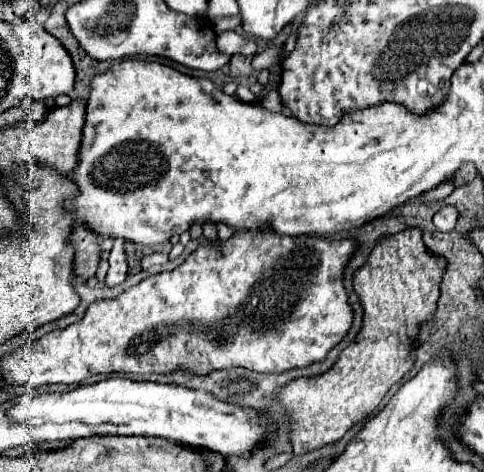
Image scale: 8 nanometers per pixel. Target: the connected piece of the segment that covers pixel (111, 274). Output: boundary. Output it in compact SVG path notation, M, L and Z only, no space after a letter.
M115 240L111 256L109 256L109 272L105 276L105 286L109 286L109 288L119 286L127 276L127 262L125 262L123 244L125 244L125 240Z

